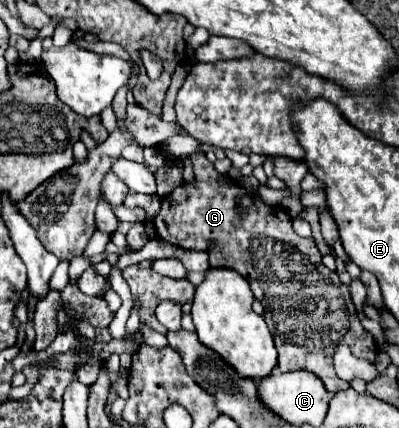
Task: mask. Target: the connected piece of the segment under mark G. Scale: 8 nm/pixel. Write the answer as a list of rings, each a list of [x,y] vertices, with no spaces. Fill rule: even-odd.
[[[192,154],[194,174],[198,184],[182,184],[172,194],[162,200],[162,208],[154,220],[156,234],[164,242],[170,242],[184,250],[202,250],[210,256],[210,268],[230,268],[242,274],[254,292],[254,298],[264,306],[264,320],[274,336],[276,350],[278,350],[278,370],[280,372],[294,372],[294,370],[308,370],[316,374],[330,394],[348,388],[346,382],[336,378],[332,370],[332,356],[336,346],[346,344],[350,350],[368,362],[376,362],[378,346],[370,332],[358,320],[358,312],[350,298],[350,292],[344,284],[340,284],[338,274],[328,270],[322,264],[322,254],[312,238],[302,238],[292,230],[292,218],[282,206],[268,206],[256,194],[246,192],[242,186],[232,184],[228,176],[220,176],[212,162],[206,160],[204,154]],[[236,196],[242,198],[240,206],[236,204]],[[316,274],[320,274],[320,284],[330,282],[328,288],[316,288]]]

